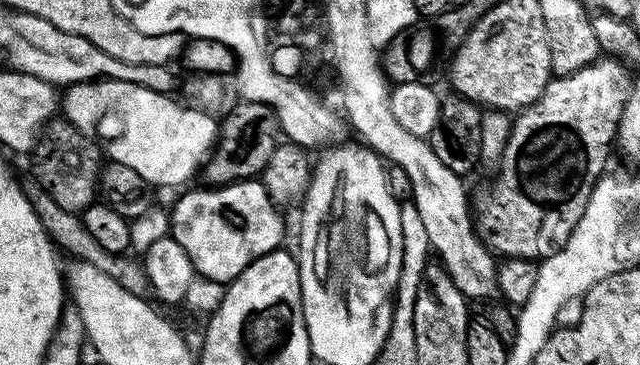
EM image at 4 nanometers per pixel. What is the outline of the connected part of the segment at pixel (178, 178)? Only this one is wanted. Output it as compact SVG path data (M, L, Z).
M97 78L95 81L84 81L84 82L76 82L75 84L69 86L65 90L65 97L63 94L62 97L62 111L65 115L65 118L71 122L73 126L77 130L79 130L80 133L86 134L88 137L93 138L94 136L97 136L98 127L104 117L104 115L107 113L107 111L114 110L118 111L122 117L122 121L124 123L124 129L121 133L121 135L118 135L114 138L112 138L106 145L104 145L104 153L105 156L113 163L118 164L126 167L130 167L131 170L134 170L138 173L138 175L141 175L142 178L146 179L149 185L153 187L172 187L174 185L180 185L184 182L186 182L196 171L197 167L203 168L211 156L213 147L215 146L215 143L217 142L219 133L220 133L220 125L219 122L215 121L215 119L211 116L213 115L211 112L208 112L207 110L201 109L202 111L198 109L192 109L190 107L183 108L180 104L176 103L174 98L169 97L165 93L160 92L154 92L150 88L144 88L141 85L130 83L126 80L110 80L108 78Z

